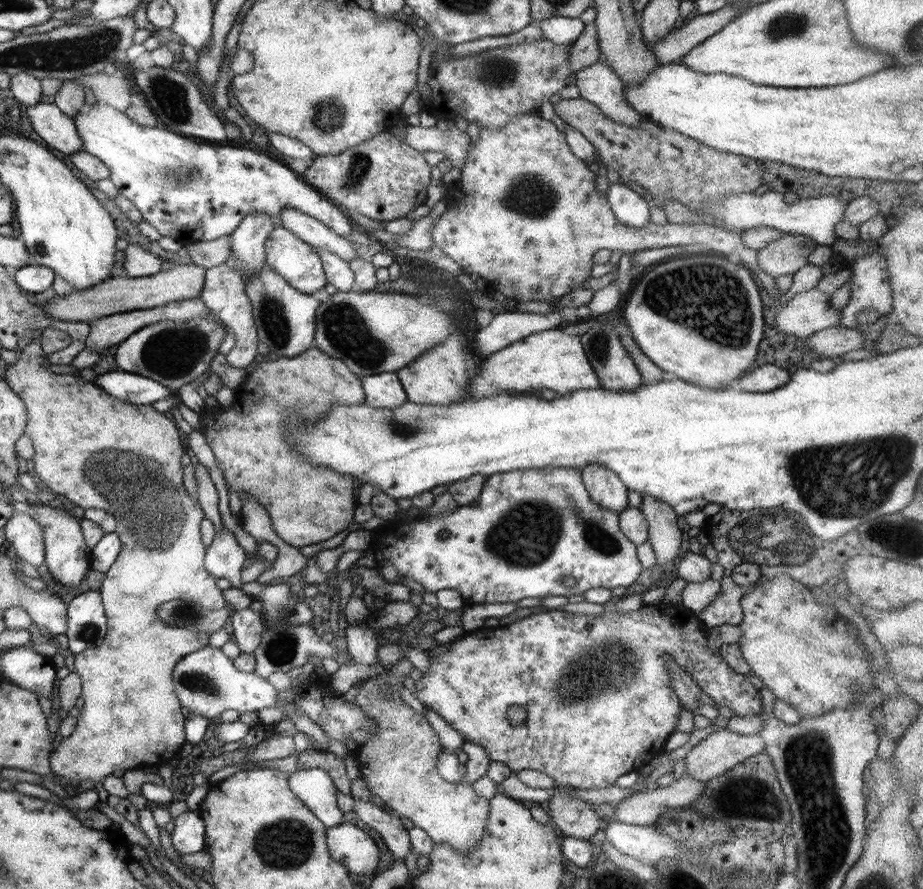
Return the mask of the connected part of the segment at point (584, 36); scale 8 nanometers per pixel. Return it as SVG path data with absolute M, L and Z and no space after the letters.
M593 21L584 24L584 29L572 44L570 53L567 55L567 67L572 74L575 74L599 60L601 60L601 54Z

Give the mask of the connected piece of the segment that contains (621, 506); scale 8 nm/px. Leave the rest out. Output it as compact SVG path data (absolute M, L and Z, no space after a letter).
M587 464L580 476L584 490L597 507L617 516L628 508L628 491L614 472L599 464Z

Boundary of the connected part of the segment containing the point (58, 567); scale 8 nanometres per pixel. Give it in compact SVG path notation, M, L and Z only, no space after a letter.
M33 506L33 520L41 526L44 541L44 565L51 577L67 589L72 589L83 578L90 569L90 552L84 544L81 534L79 520L71 516L67 510L55 510L49 506Z

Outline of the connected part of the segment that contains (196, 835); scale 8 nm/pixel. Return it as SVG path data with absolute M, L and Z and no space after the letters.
M185 811L174 818L171 845L177 854L193 854L204 848L204 822L197 811Z

